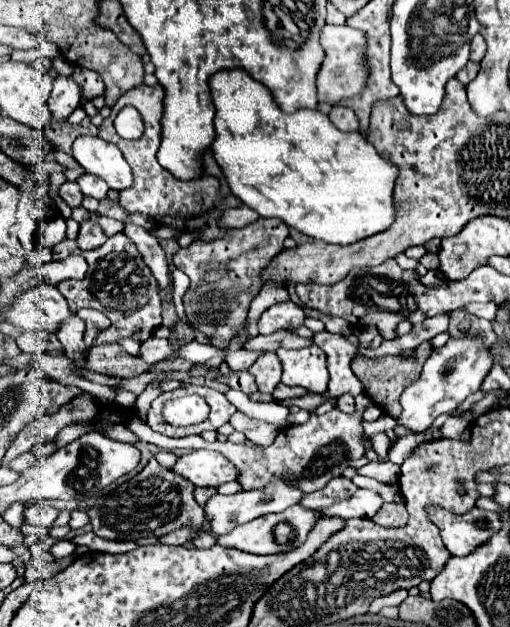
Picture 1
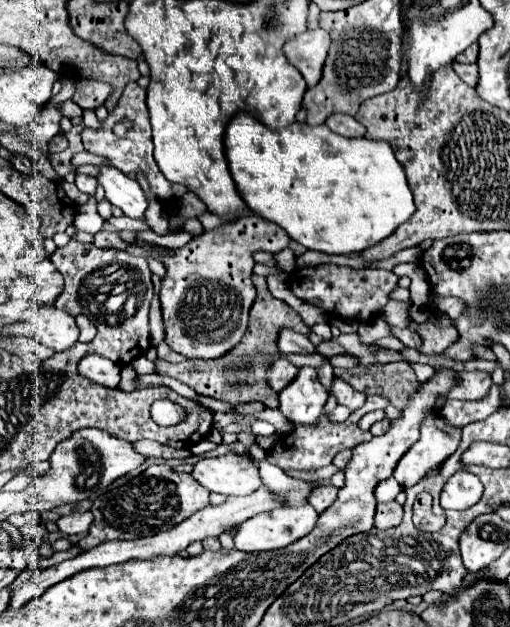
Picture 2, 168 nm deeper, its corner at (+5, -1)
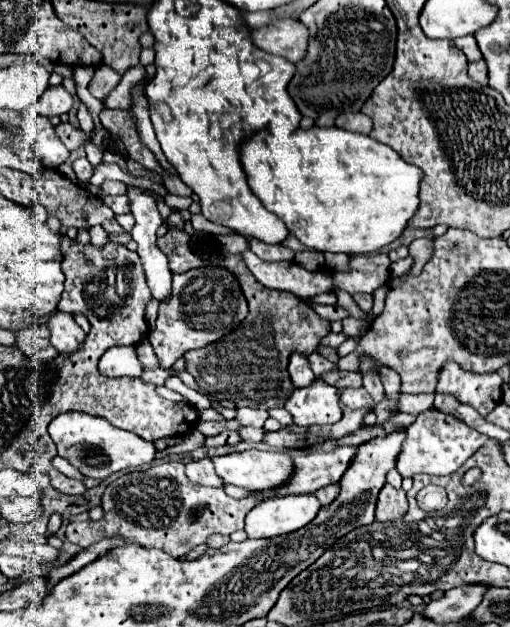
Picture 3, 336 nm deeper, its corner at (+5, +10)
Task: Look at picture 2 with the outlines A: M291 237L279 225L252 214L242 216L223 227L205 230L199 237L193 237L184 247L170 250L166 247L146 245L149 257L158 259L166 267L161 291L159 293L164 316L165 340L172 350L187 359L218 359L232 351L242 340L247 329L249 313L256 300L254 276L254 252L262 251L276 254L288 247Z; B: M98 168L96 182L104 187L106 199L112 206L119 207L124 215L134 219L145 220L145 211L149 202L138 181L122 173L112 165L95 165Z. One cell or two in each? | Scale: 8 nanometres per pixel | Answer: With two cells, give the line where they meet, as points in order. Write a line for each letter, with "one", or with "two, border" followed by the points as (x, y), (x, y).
A: one
B: one

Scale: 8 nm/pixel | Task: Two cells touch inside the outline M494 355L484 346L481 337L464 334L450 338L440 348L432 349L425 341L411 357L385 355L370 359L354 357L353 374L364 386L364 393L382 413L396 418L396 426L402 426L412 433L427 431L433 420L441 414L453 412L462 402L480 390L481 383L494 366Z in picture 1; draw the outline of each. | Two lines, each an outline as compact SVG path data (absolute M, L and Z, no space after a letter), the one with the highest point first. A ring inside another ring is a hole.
M464 334L460 338L450 338L440 348L432 349L418 380L410 384L400 396L402 411L396 418L396 426L402 426L412 433L427 431L435 418L453 412L467 396L480 390L483 379L494 363L494 355L485 348L484 341L479 336Z
M425 341L415 349L414 355L411 357L402 357L401 355L385 355L385 357L375 359L354 357L351 370L363 384L364 393L371 398L374 405L382 408L382 413L385 415L389 414L389 416L397 418L402 411L402 406L399 402L401 394L410 384L418 380L424 362L431 354L430 342Z

